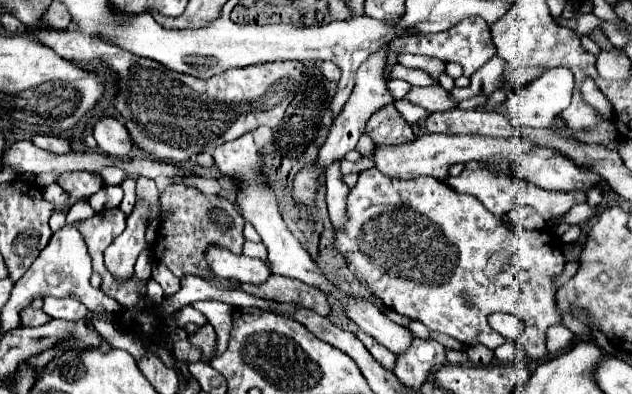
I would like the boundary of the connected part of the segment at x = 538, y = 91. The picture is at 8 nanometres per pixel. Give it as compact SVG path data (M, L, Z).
M564 67L548 69L542 77L526 85L524 89L512 91L508 97L508 109L510 109L510 121L514 127L552 127L552 119L560 115L570 105L570 95L574 89L574 77L572 71Z

